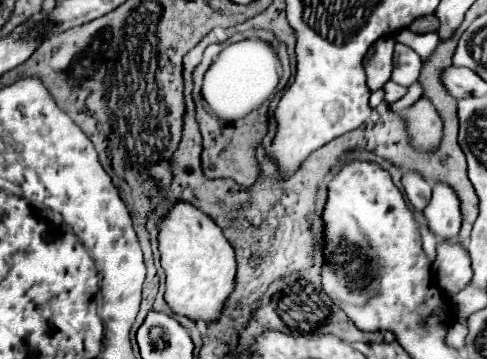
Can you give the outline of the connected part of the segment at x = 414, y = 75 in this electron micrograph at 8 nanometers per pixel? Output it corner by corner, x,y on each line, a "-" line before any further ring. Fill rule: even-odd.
396,44
392,80
400,86
412,86
420,76
420,68
422,68
420,56
412,48
404,44

